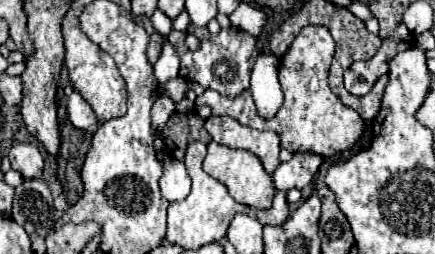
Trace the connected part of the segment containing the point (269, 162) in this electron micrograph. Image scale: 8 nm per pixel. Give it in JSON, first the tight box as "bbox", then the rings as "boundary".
{"bbox":[206,116,280,174],"boundary":[[[210,116],[206,120],[206,130],[218,144],[250,150],[256,154],[268,174],[272,174],[280,164],[280,138],[276,132],[248,128],[230,116]]]}

